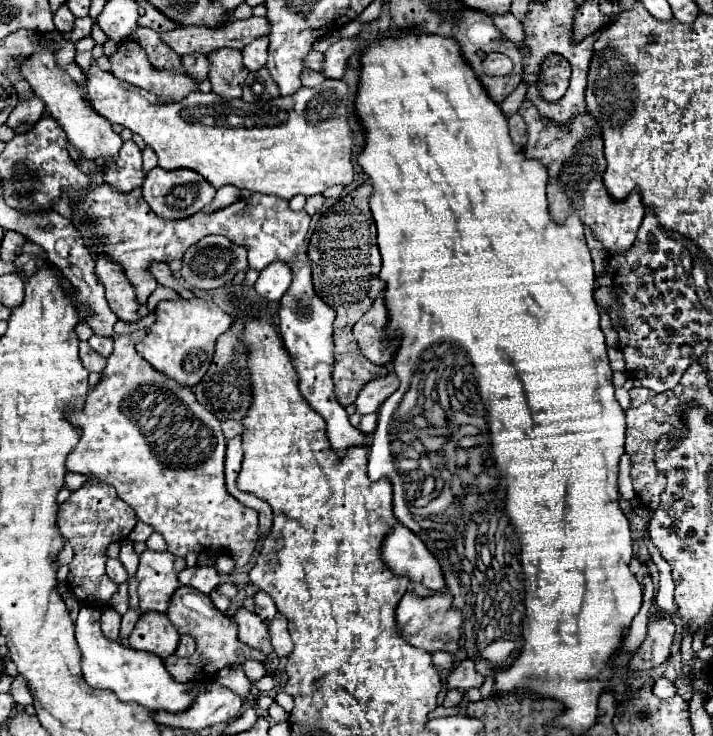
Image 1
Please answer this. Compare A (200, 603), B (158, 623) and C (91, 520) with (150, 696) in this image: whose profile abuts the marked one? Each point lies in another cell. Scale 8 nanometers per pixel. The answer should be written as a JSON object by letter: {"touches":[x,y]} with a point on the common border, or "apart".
{"A":{"touches":[177,679]},"B":{"touches":[147,650]},"C":{"touches":[93,605]}}

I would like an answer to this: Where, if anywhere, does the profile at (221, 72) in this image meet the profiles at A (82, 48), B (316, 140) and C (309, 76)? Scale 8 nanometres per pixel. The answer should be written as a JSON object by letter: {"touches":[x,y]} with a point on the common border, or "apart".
{"A":"apart","B":{"touches":[223,97]},"C":"apart"}

